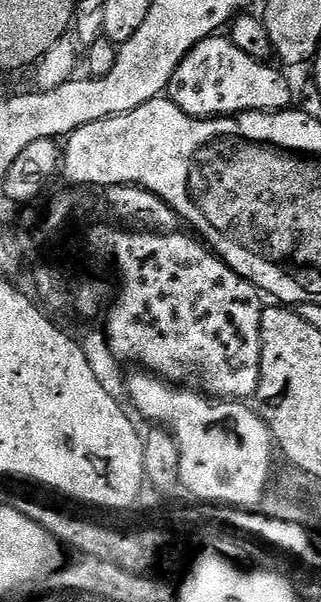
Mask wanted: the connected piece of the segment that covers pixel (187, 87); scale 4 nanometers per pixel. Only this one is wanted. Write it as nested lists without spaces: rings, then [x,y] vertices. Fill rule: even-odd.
[[[231,38],[204,39],[198,45],[194,45],[190,53],[186,53],[182,65],[178,65],[170,81],[166,95],[174,105],[178,105],[178,109],[182,109],[187,115],[193,115],[196,119],[219,119],[222,115],[241,115],[244,111],[283,111],[291,108],[294,103],[294,87],[288,84],[283,70],[275,71],[268,66],[272,65],[242,53],[242,49],[238,49],[238,45],[234,45]]]

